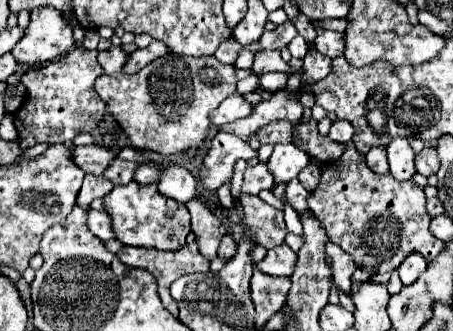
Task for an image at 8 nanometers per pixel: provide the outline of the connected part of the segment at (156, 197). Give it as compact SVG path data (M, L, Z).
M130 182L126 186L114 186L110 194L104 196L104 210L112 218L112 232L124 246L142 246L142 248L154 248L154 250L180 250L186 244L186 236L190 234L190 214L184 204L166 198L158 194L154 184L138 186L136 182Z

